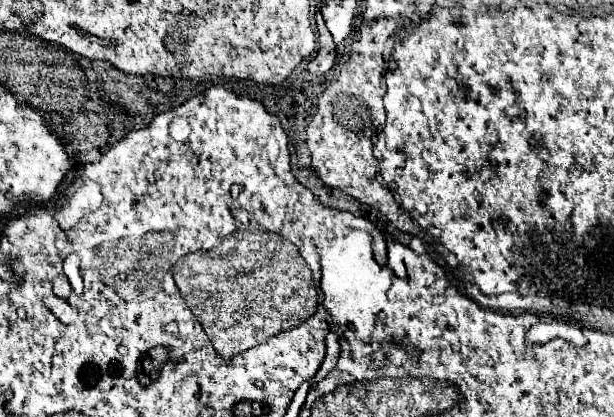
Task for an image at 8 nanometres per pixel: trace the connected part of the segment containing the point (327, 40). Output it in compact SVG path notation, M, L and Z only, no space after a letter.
M316 13L316 27L318 27L318 49L316 49L314 57L308 61L308 71L320 75L320 73L326 73L334 65L336 45L334 45L330 31L326 29L320 13Z

